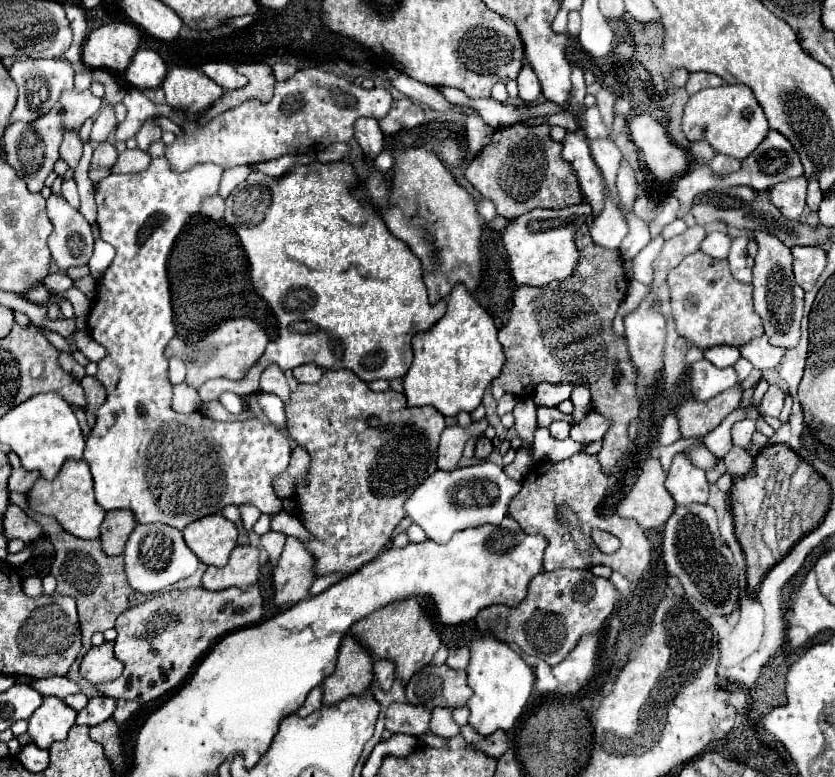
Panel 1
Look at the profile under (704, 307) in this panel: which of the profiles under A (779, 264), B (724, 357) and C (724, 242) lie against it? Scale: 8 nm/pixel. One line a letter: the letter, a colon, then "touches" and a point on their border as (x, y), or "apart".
A: touches (756, 311)
B: touches (722, 344)
C: touches (712, 256)

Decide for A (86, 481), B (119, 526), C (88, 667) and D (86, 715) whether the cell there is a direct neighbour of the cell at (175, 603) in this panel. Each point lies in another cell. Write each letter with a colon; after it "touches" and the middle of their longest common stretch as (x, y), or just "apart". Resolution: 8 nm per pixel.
A: apart
B: apart
C: touches (119, 660)
D: touches (110, 696)

